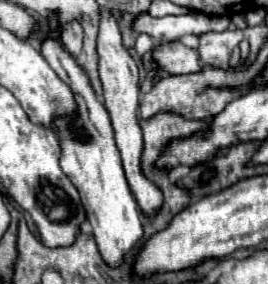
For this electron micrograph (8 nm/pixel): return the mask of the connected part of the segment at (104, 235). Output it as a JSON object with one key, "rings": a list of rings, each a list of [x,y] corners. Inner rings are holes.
{"rings":[[[48,32],[48,36],[42,40],[42,56],[54,68],[54,72],[72,88],[80,106],[78,118],[74,122],[70,118],[56,120],[56,130],[60,134],[60,144],[62,144],[62,170],[80,192],[82,204],[88,214],[88,222],[92,224],[92,232],[94,232],[94,238],[104,262],[110,268],[122,266],[124,256],[140,242],[140,238],[144,236],[144,230],[142,230],[138,204],[124,178],[124,170],[122,170],[118,148],[114,144],[114,132],[110,128],[108,112],[94,98],[94,90],[88,82],[88,76],[76,64],[76,58],[70,52],[66,52],[62,44],[58,42],[58,32]],[[68,126],[84,128],[90,138],[88,140],[78,138],[74,132],[68,130]]]}

